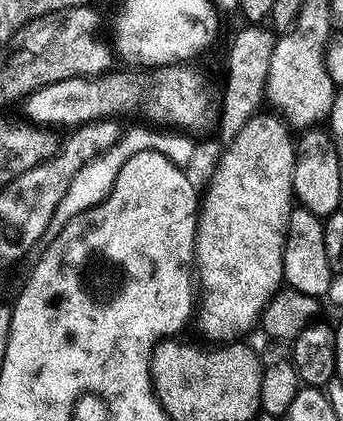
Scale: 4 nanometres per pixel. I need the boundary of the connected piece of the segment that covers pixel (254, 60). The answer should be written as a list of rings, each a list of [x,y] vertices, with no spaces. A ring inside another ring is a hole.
[[[251,22],[243,28],[231,40],[231,49],[227,52],[227,96],[225,92],[225,103],[221,108],[221,128],[223,124],[224,137],[230,138],[236,136],[249,122],[249,118],[260,111],[259,103],[262,105],[265,100],[267,90],[267,79],[269,78],[269,58],[273,58],[273,46],[277,39],[276,33],[271,33],[269,29],[263,28],[262,23]]]

